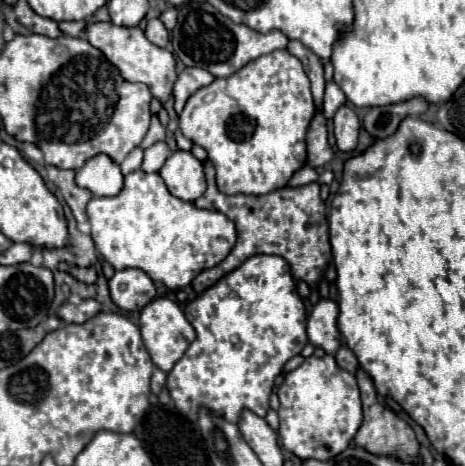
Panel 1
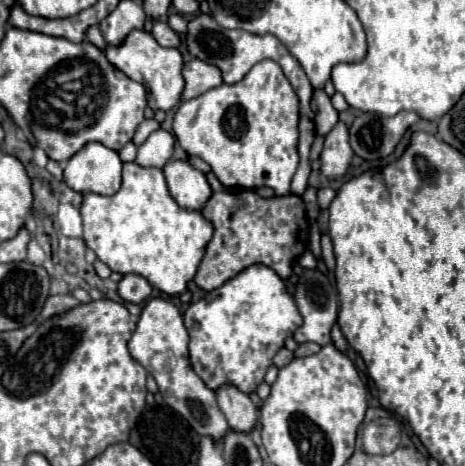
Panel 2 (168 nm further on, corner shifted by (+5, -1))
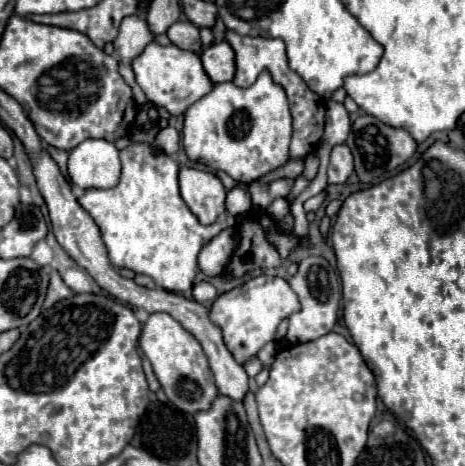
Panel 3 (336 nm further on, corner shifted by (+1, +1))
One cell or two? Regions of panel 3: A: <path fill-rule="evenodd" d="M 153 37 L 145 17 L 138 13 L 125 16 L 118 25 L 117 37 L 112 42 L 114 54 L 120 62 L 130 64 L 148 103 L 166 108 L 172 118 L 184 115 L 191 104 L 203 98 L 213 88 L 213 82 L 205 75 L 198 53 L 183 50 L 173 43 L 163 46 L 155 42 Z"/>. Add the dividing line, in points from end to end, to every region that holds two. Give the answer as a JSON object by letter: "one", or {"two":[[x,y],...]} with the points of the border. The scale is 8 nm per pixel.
{"A":{"two":[[153,41],[140,52],[128,63]]}}

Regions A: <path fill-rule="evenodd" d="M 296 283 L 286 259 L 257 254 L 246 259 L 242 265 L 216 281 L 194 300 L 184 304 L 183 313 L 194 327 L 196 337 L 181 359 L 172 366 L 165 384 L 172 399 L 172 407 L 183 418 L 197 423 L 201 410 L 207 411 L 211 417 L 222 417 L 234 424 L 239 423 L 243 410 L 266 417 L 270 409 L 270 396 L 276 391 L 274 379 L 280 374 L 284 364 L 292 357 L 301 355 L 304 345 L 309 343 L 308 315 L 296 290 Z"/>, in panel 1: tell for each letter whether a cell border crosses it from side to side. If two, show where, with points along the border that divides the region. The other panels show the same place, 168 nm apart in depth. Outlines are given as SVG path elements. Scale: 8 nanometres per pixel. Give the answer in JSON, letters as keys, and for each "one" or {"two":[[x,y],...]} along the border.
{"A":"one"}

